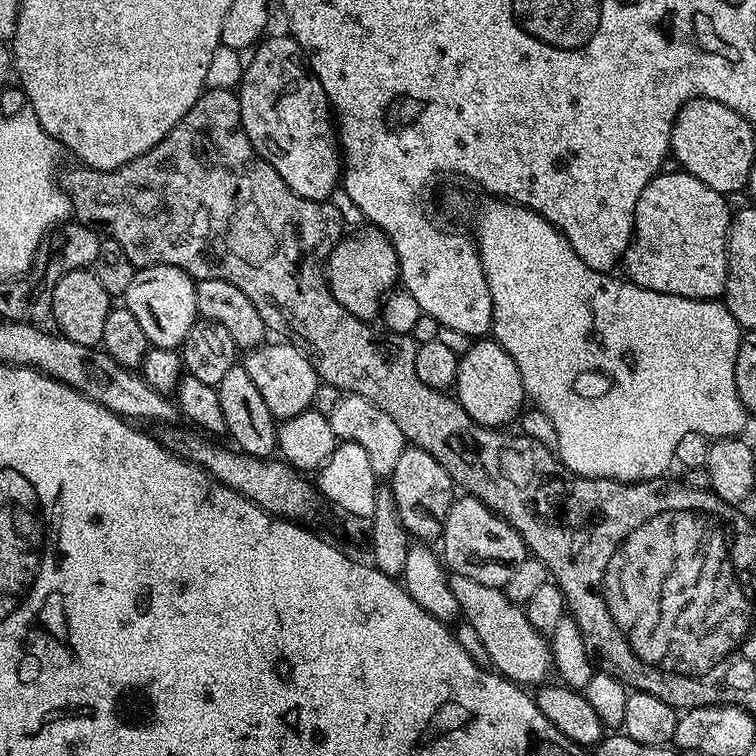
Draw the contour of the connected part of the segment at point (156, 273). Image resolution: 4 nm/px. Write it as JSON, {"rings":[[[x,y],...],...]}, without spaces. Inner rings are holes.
{"rings":[[[169,264],[141,268],[125,290],[122,304],[130,310],[130,314],[134,314],[151,347],[179,349],[186,334],[190,334],[190,326],[198,319],[196,281],[180,268]]]}

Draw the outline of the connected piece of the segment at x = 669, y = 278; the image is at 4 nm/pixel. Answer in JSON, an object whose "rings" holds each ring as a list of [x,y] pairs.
{"rings":[[[661,171],[642,190],[638,197],[638,206],[634,210],[632,240],[624,252],[622,268],[625,268],[627,279],[646,290],[662,294],[674,294],[691,300],[715,300],[723,297],[727,282],[727,244],[728,227],[733,213],[728,210],[725,193],[706,186],[688,172]]]}

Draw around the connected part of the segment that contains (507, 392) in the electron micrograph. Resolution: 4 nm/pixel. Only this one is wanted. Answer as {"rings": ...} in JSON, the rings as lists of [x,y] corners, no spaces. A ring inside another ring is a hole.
{"rings":[[[491,338],[477,339],[465,347],[458,359],[454,396],[475,424],[487,428],[503,429],[511,425],[508,423],[512,419],[513,423],[521,415],[523,404],[526,404],[522,374],[514,358],[510,358],[508,351]]]}

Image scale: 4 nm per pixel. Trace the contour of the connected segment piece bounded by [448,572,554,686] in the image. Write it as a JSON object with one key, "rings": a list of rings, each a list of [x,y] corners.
{"rings":[[[457,572],[448,576],[448,588],[457,599],[462,620],[474,626],[479,641],[486,648],[487,663],[495,671],[521,686],[540,686],[549,679],[554,668],[549,637],[530,626],[530,618],[523,607],[515,604],[503,588],[482,586],[482,582],[474,582],[474,578],[466,578]]]}

